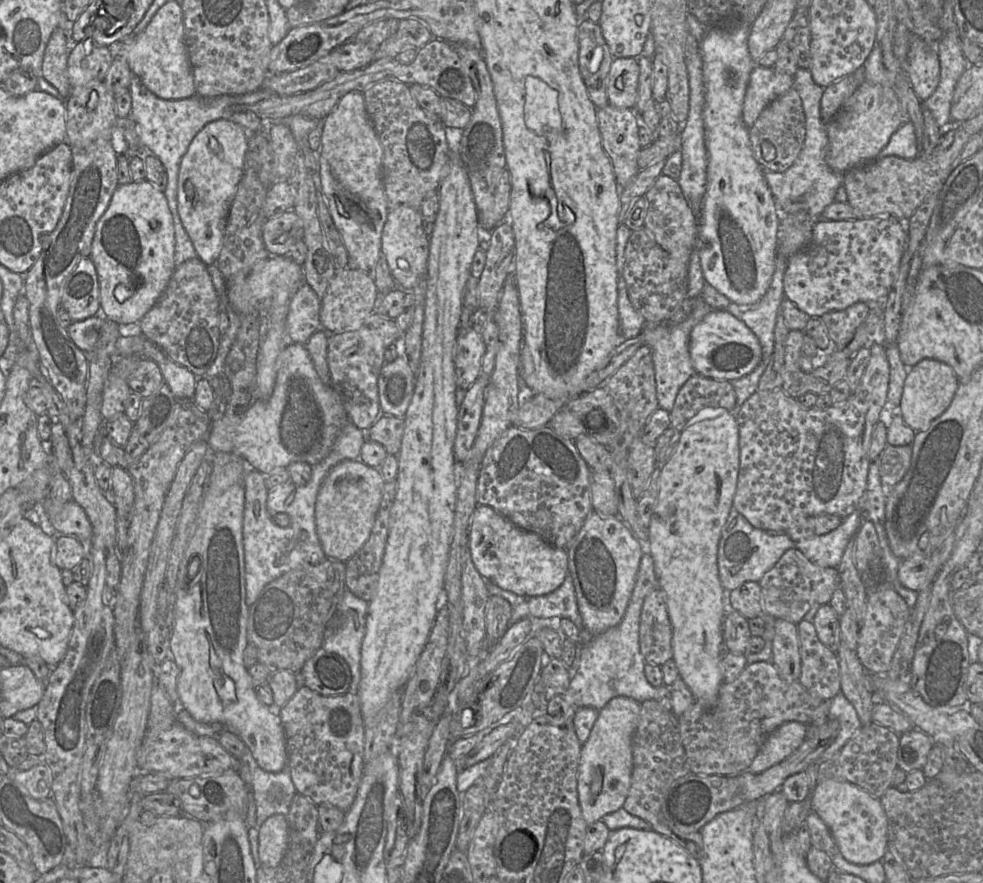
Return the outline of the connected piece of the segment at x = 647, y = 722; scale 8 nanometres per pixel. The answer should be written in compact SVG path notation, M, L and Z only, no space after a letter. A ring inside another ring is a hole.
M658 700L641 703L639 723L632 738L633 770L631 784L623 808L645 820L657 833L671 839L700 861L704 855L700 831L674 832L665 822L661 806L671 785L691 773L682 744L678 717L664 710Z

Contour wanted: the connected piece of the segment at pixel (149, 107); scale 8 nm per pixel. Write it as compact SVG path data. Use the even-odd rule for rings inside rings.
M133 73L128 89L132 99L129 117L137 127L142 151L155 155L161 161L167 173L168 179L164 195L173 218L175 234L174 262L177 268L185 261L197 257L195 248L182 225L177 209L177 185L181 159L195 135L207 123L219 119L229 120L232 113L237 113L238 111L234 111L232 107L228 106L242 104L236 104L236 96L232 95L222 95L215 98L203 98L194 95L190 98L179 100L161 99L148 90Z

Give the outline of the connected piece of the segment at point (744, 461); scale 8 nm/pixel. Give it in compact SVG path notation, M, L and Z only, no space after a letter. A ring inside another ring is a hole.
M872 343L871 356L861 382L845 402L826 409L804 408L781 388L756 391L732 411L739 432L740 466L733 507L754 527L786 532L798 520L820 514L846 518L860 509L867 486L872 432L888 401L890 366L884 343Z

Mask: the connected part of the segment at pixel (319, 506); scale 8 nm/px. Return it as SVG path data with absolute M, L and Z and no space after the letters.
M343 460L335 465L325 478L316 499L316 530L327 558L346 563L367 542L374 525L383 495L385 481L378 468L372 468L356 460Z

